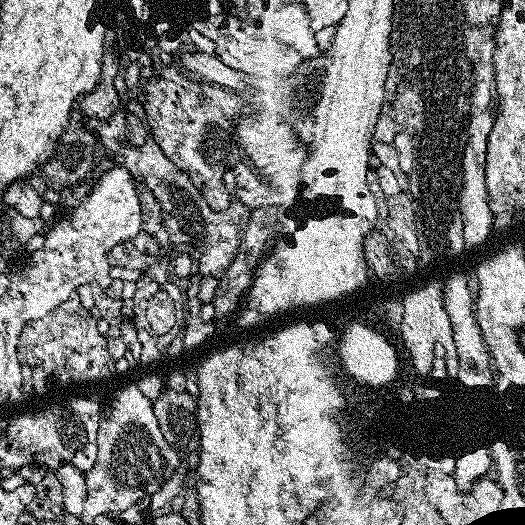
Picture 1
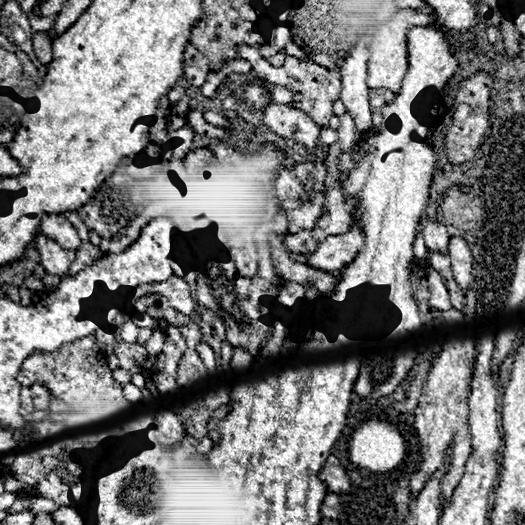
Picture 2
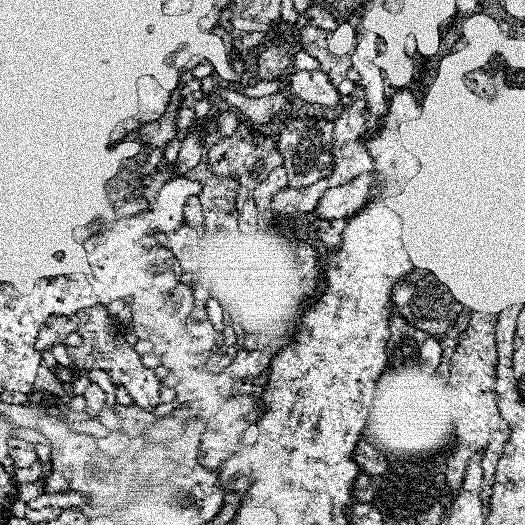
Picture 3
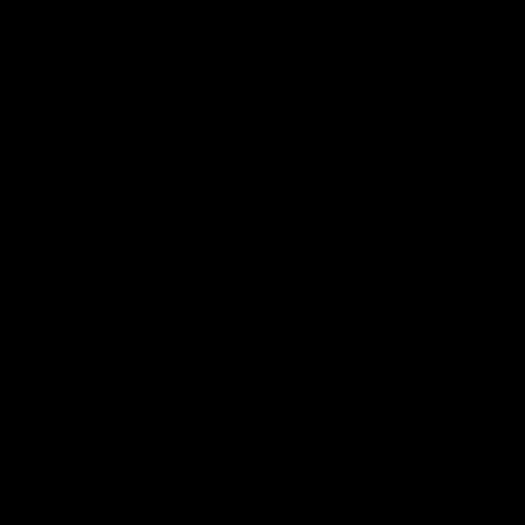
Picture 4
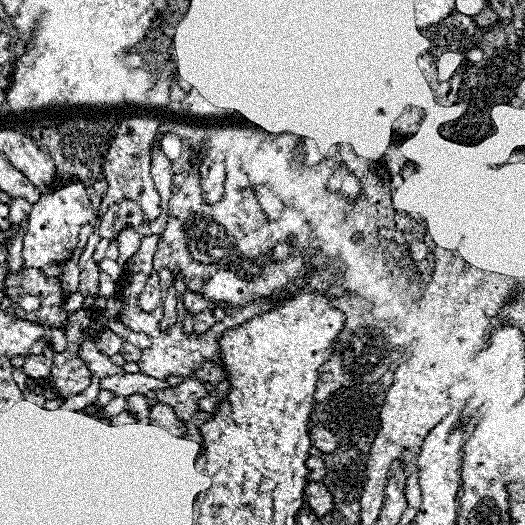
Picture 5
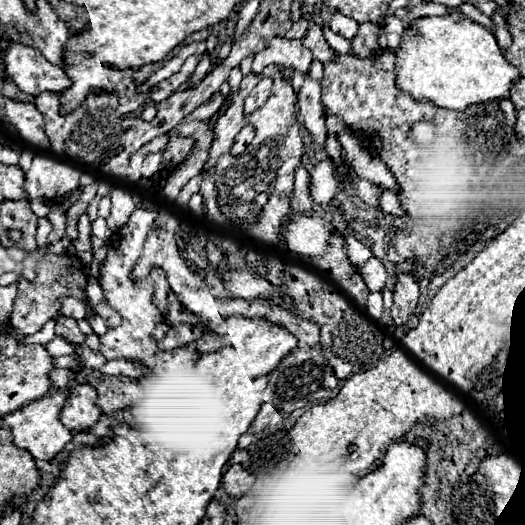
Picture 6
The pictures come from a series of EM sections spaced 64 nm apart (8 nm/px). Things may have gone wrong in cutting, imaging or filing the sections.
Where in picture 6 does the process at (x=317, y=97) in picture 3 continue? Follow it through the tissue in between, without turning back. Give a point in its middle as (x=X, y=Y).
(x=309, y=98)

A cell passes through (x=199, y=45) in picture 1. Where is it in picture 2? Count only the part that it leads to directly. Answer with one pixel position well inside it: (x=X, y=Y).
(x=279, y=95)

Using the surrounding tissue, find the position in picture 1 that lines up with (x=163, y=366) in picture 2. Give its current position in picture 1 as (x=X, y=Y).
(x=136, y=310)

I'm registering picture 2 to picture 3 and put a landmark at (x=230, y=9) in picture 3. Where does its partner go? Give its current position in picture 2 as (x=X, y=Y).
(x=205, y=34)

